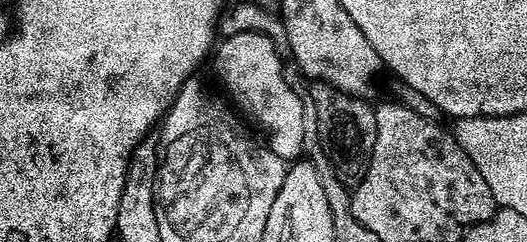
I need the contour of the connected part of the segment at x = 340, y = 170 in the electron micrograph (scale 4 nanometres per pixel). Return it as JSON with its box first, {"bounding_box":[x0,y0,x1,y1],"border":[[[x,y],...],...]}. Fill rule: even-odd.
{"bounding_box":[309,84,377,188],"border":[[[315,84],[310,87],[309,93],[316,104],[319,113],[319,142],[323,145],[323,152],[326,154],[335,172],[344,186],[354,188],[361,184],[365,172],[371,163],[373,156],[373,144],[377,144],[377,120],[375,119],[375,106],[362,97],[355,97],[343,91],[335,90],[329,85]]]}

